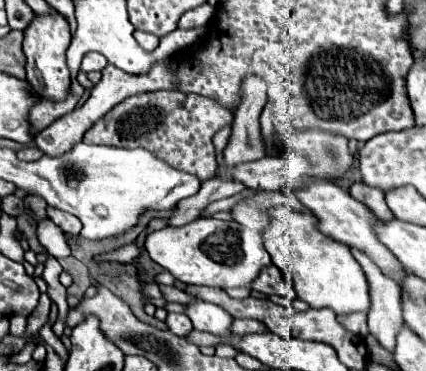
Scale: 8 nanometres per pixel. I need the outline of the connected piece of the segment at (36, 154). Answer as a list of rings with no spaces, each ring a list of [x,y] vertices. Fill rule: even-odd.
[[[27,145],[21,151],[17,151],[17,157],[23,159],[23,161],[37,161],[39,157],[43,157],[43,151],[35,145]]]

